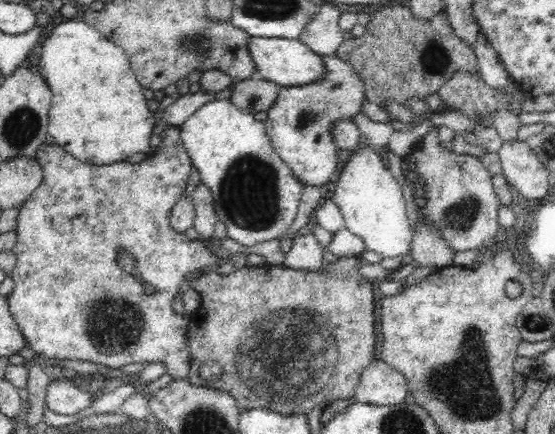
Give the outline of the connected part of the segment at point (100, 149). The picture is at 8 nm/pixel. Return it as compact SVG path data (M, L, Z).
M71 19L57 25L50 37L38 47L37 63L39 73L46 80L47 86L52 92L52 103L48 110L47 132L55 138L56 143L65 152L81 162L90 165L106 165L127 160L137 152L147 154L151 150L149 138L157 128L161 126L180 127L198 108L207 102L219 99L229 99L233 83L219 94L211 94L202 90L196 93L187 93L176 97L176 101L164 111L153 112L147 108L146 99L143 96L143 88L132 72L129 57L126 52L111 40L103 36L96 28L85 21Z

